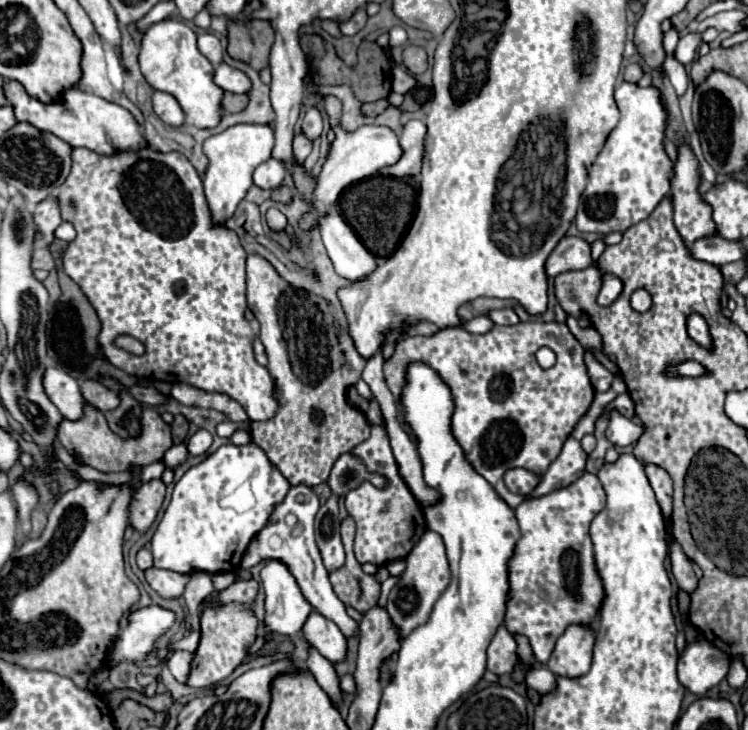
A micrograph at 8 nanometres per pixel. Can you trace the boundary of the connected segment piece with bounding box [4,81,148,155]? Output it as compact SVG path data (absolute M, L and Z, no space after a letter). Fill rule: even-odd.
M6 81L4 91L8 101L14 105L14 115L18 117L18 121L30 121L34 127L54 133L72 147L86 147L102 155L114 155L120 151L140 151L148 147L148 141L142 133L142 125L128 109L110 103L102 97L96 97L92 93L70 89L62 95L62 101L42 103L30 97L18 81Z

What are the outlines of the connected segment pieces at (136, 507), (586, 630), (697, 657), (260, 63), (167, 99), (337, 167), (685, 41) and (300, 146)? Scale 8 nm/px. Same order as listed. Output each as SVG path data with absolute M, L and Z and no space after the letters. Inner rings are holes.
M160 479L148 481L144 483L132 497L130 505L128 505L128 523L138 531L138 533L146 533L150 529L150 525L154 523L158 509L162 507L164 501L164 483Z
M570 625L556 641L556 649L548 659L548 669L560 677L582 677L592 663L594 629L582 625Z
M708 641L690 643L678 661L678 679L694 695L702 697L718 685L730 667L730 659Z
M252 19L248 23L228 21L228 53L254 69L268 65L268 43L270 43L270 23L262 19Z
M154 91L152 95L152 103L154 103L154 111L156 115L172 127L180 127L184 123L184 111L178 105L178 101L170 95L170 93L162 93L162 91Z
M326 95L326 97L322 97L322 105L328 116L330 127L336 133L336 141L332 143L328 159L322 167L322 173L316 177L316 181L318 181L316 191L314 191L316 201L314 201L314 207L310 207L308 215L302 217L302 223L300 223L302 229L310 229L312 225L318 225L318 217L332 211L332 207L334 207L334 203L344 187L348 187L350 183L354 183L358 179L370 177L372 173L382 171L388 165L394 165L398 161L398 157L402 155L398 135L390 127L366 125L366 127L356 129L356 131L344 131L342 127L338 127L342 113L340 101L334 95Z
M688 33L682 37L682 41L678 43L680 47L680 61L686 61L686 63L692 63L694 61L694 53L696 53L696 47L698 47L700 39L696 33Z
M298 133L294 137L294 155L296 155L296 159L302 163L308 157L310 151L312 151L312 141L304 133Z

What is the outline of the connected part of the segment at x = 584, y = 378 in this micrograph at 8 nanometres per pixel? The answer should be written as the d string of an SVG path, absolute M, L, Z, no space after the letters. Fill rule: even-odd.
M528 321L516 323L508 327L496 325L486 335L468 333L464 327L446 327L430 337L422 335L406 335L402 341L396 343L394 355L384 361L384 377L396 401L400 401L402 387L406 385L406 369L410 363L418 361L432 367L442 381L450 387L454 399L454 413L452 413L452 435L460 443L468 463L474 467L478 475L482 475L494 491L514 509L518 507L524 497L510 493L504 485L504 473L512 467L522 467L532 471L534 475L544 475L550 463L560 455L564 441L572 433L578 419L588 411L594 389L588 379L588 369L584 365L584 347L576 341L570 333L566 323L544 323L544 321ZM540 347L550 347L558 361L552 369L542 369L536 363L534 353Z

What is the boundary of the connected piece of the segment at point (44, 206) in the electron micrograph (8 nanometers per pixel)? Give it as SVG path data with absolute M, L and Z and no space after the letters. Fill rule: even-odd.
M48 197L44 201L40 201L34 209L34 221L38 225L38 231L44 235L44 239L48 243L52 243L54 239L54 229L62 223L60 217L60 207L58 207L58 199L56 197Z

